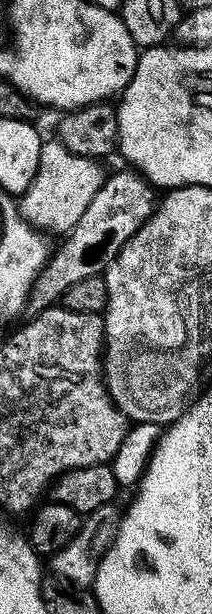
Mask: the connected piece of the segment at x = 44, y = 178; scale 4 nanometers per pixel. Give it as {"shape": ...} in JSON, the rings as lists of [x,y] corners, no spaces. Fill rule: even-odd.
{"shape":[[[58,139],[45,140],[40,147],[38,171],[30,183],[30,187],[19,198],[18,208],[21,218],[32,228],[45,234],[60,233],[66,235],[82,219],[86,207],[90,207],[90,199],[98,195],[100,185],[104,181],[105,170],[100,170],[99,160],[74,155]]]}

